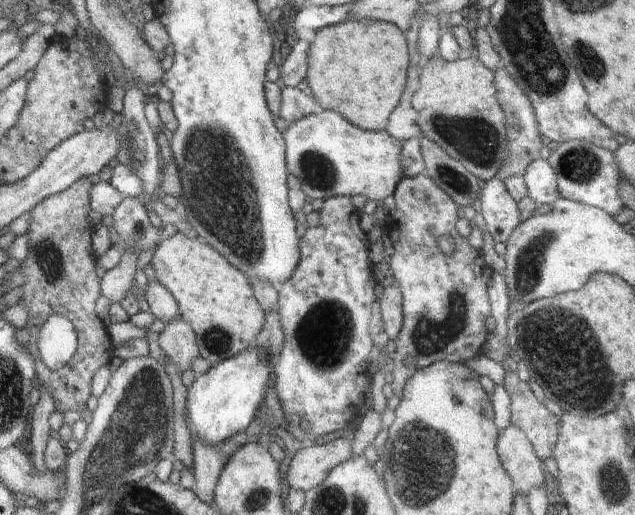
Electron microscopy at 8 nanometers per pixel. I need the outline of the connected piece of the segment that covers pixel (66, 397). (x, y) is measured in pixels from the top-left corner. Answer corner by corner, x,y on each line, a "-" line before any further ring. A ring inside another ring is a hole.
90,178
83,179
74,184
73,188
51,196
50,199
45,200
33,210
32,224
27,233
30,235
29,257
26,261
21,262
22,265
20,266
22,268
20,272
24,272
24,276
30,276
28,284
26,284
26,298
24,298
26,304
30,306
30,312
32,312
32,320
28,324
28,328
32,328
32,342
29,342
27,346
38,360
38,386
39,388
47,386
53,390
56,408
63,413
68,412
68,410
83,412
86,409
86,400
90,396
90,382
92,382
98,368
106,366
110,362
110,350
112,350
108,334
104,330
104,324
100,322
100,318
94,312
96,300
100,296
100,278
96,276
96,268
94,268
96,262
94,262
92,244
90,244
93,228
90,228
88,222
84,220
86,212
91,208
89,200
91,186
-
56,296
64,298
62,300
64,304
56,304
-
56,314
65,315
67,319
70,319
77,332
76,354
60,370
52,370
44,364
38,342
43,326
52,315

